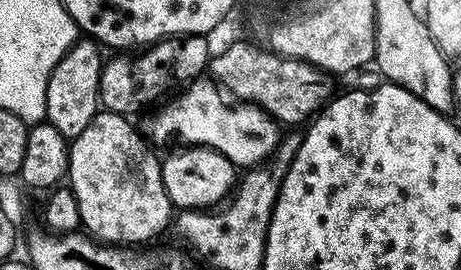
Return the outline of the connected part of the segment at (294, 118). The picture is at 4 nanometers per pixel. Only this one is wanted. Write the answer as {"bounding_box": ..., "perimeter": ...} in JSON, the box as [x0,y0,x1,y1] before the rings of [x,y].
{"bounding_box":[207,40,335,126],"perimeter":[[[249,40],[232,44],[227,52],[211,58],[207,70],[212,81],[216,82],[222,91],[228,92],[234,99],[260,106],[270,116],[276,118],[278,123],[285,125],[286,122],[289,126],[297,126],[300,122],[302,124],[308,123],[335,94],[335,89],[333,90],[334,79],[324,70],[298,58],[284,58],[282,54],[275,54],[268,48],[260,50],[259,47],[252,46]]]}

